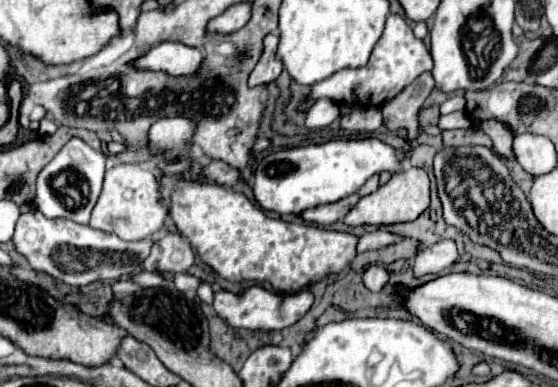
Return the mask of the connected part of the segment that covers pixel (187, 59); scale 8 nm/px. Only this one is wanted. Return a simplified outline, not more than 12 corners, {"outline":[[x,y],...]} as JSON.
{"outline":[[161,43],[135,61],[139,69],[171,75],[195,73],[203,53]]}

